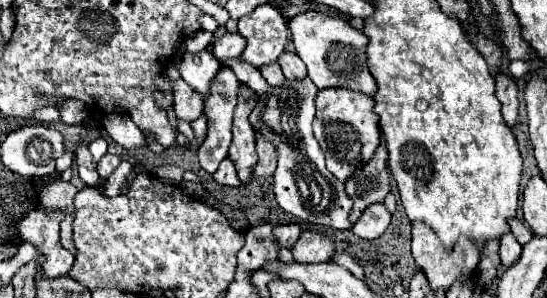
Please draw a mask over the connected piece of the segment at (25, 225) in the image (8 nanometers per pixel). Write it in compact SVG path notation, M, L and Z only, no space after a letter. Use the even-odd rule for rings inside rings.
M32 210L24 220L20 220L20 234L24 240L32 242L46 262L42 264L46 278L66 276L74 264L74 256L60 244L60 224L64 220L64 210Z

